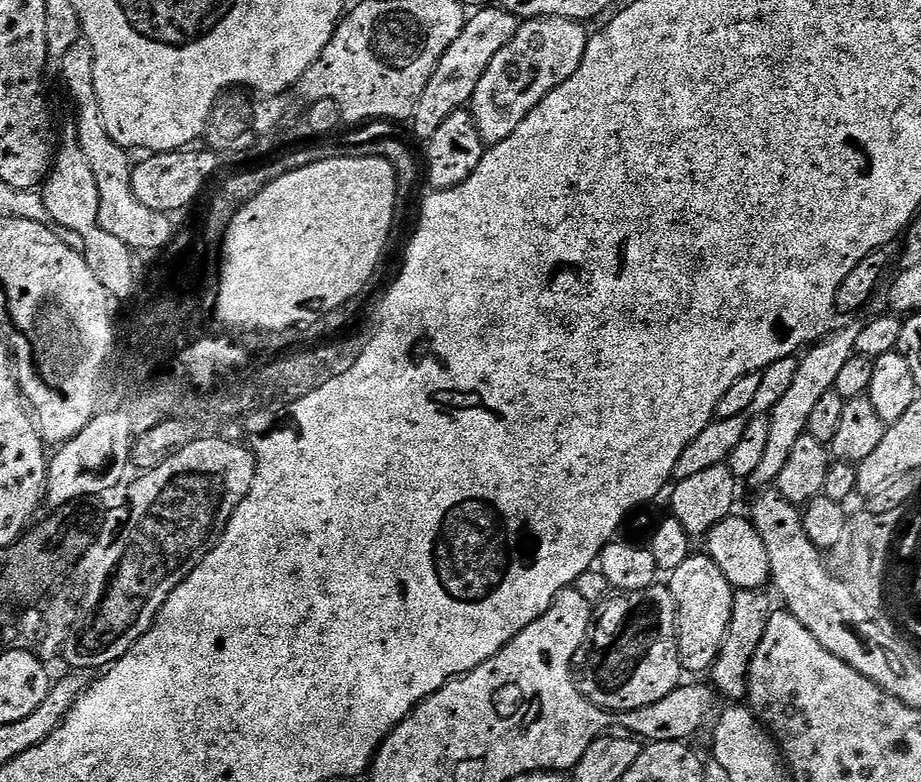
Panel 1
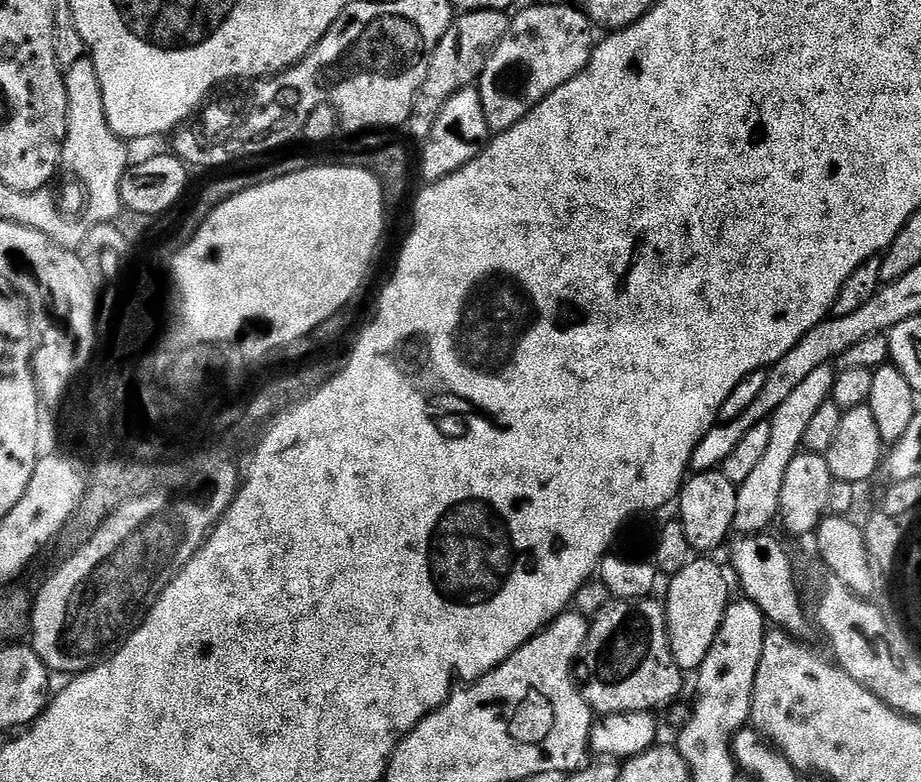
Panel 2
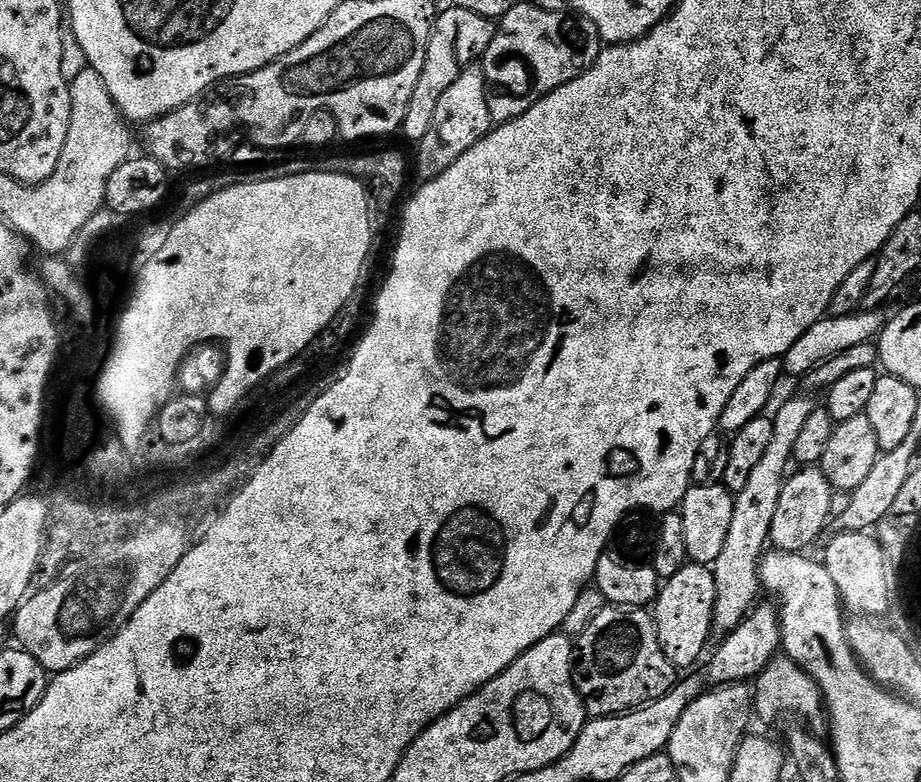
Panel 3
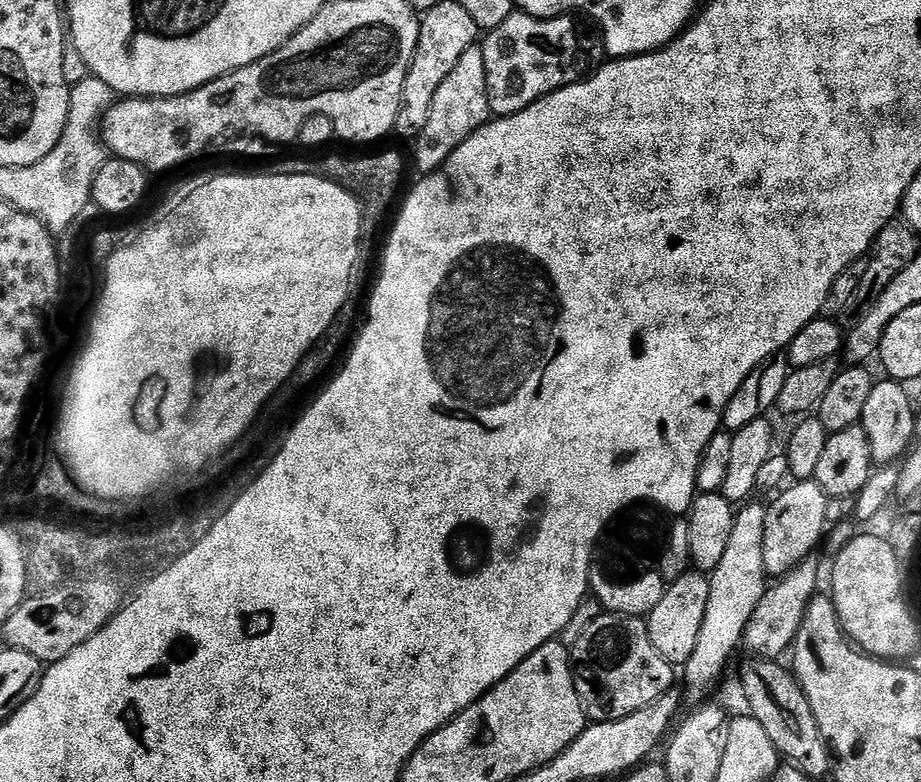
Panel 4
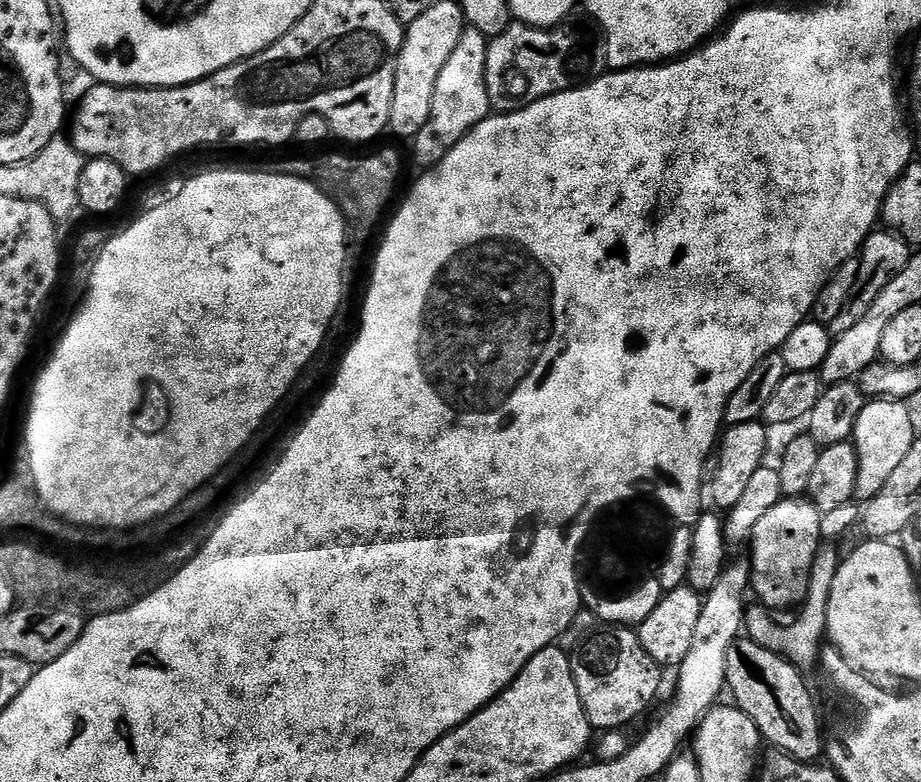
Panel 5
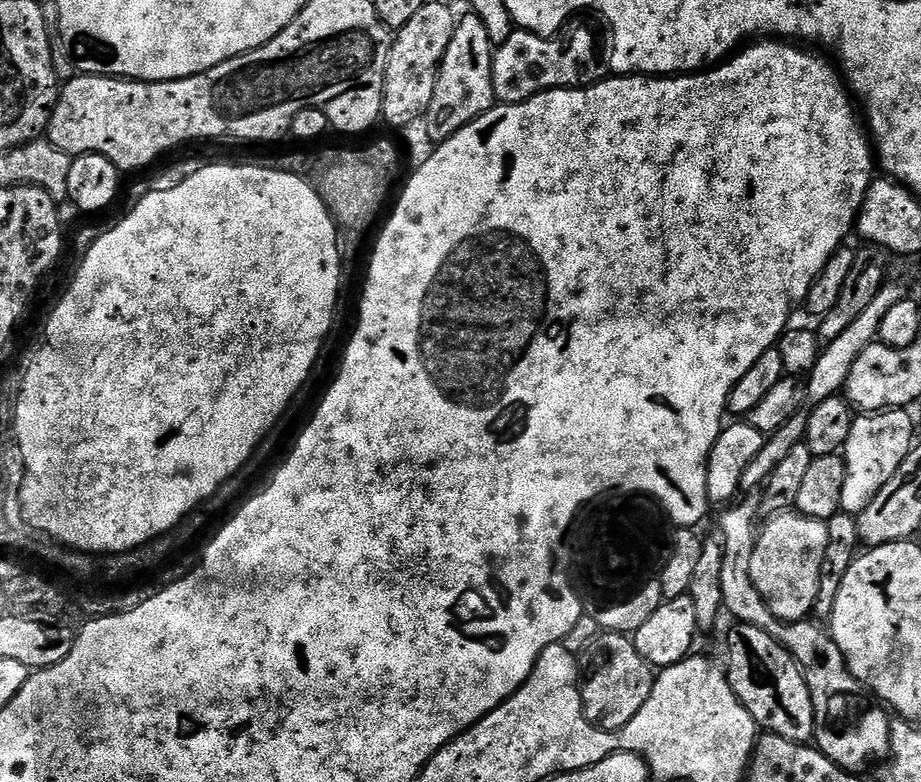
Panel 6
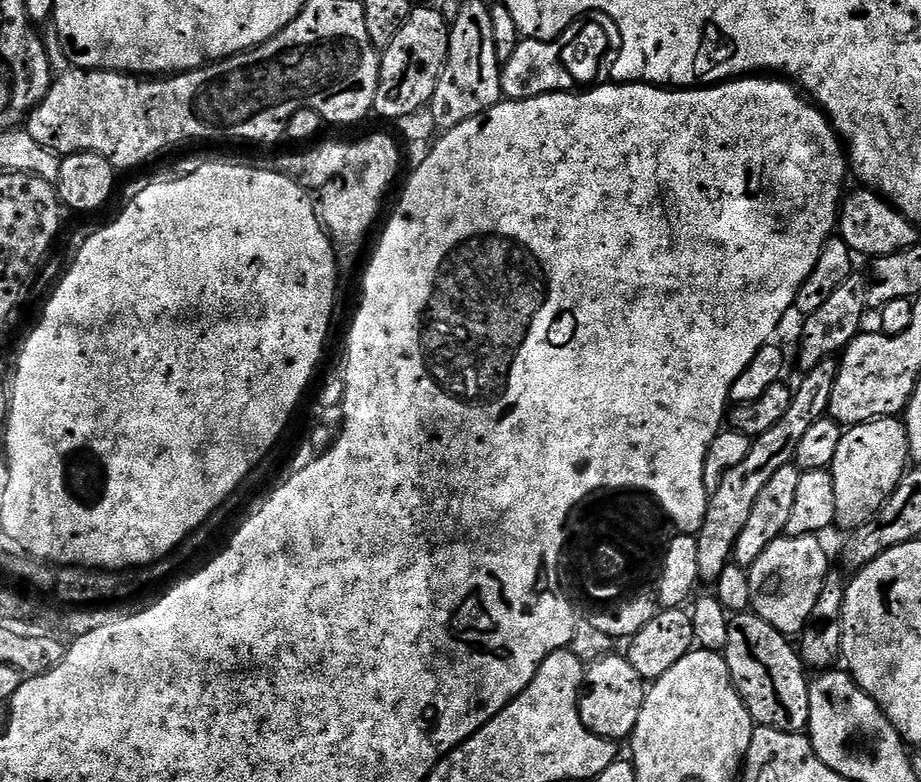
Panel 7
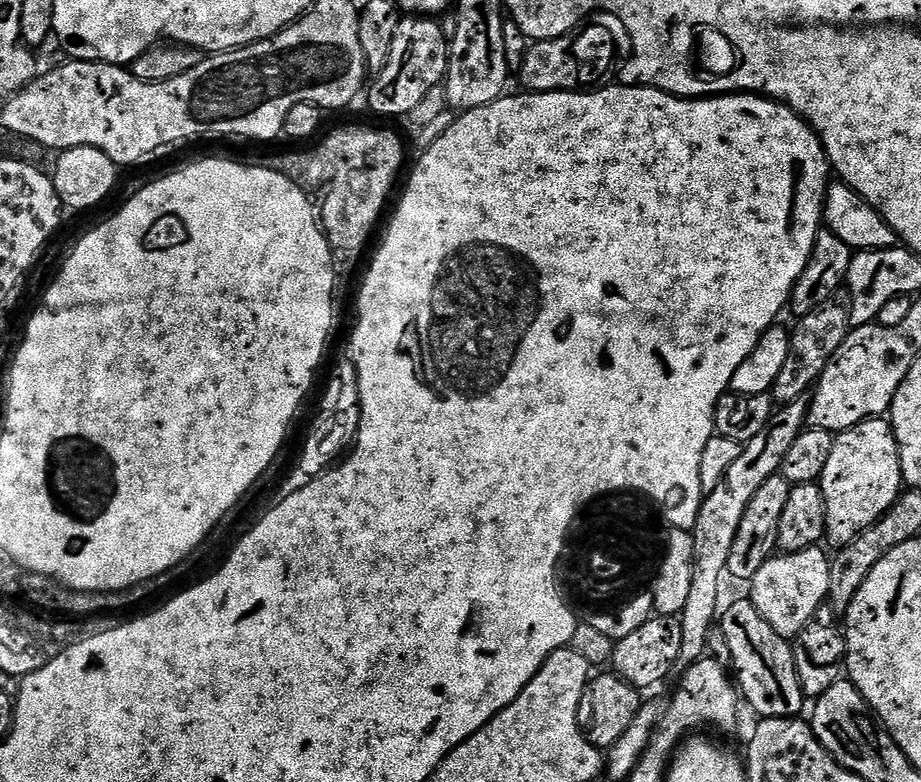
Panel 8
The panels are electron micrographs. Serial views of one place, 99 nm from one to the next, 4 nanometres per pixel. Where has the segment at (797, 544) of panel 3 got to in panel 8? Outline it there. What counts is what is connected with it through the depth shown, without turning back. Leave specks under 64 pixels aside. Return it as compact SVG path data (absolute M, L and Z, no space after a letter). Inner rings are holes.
M813 546L797 552L774 554L750 582L752 605L782 637L794 638L802 626L814 618L814 610L825 607L830 590L832 561L829 553L824 553L822 549L823 547Z

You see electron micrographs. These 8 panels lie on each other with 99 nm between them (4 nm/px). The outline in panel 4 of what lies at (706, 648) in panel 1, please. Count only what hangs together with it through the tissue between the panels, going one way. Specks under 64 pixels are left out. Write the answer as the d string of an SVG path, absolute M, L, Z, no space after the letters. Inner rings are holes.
M690 570L682 578L671 581L662 594L662 602L648 613L646 623L650 642L662 658L673 666L682 666L694 654L698 633L702 631L702 618L706 618L706 602L710 600L708 576L699 570Z

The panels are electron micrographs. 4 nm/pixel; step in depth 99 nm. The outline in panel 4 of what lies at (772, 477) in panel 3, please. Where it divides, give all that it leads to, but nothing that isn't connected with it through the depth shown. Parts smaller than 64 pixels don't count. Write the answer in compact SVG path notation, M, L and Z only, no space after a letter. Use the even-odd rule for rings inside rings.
M748 502L743 505L737 511L736 517L734 518L734 530L730 530L730 538L726 545L726 550L722 554L722 559L718 561L716 569L708 576L708 585L710 586L710 600L706 602L706 618L702 618L702 631L698 633L698 642L694 645L694 654L690 654L690 658L682 665L682 672L684 672L684 680L688 683L688 692L686 688L686 696L692 700L692 702L704 702L709 699L708 691L716 684L716 679L724 672L724 667L732 660L732 655L736 652L736 647L741 647L744 639L744 631L746 630L746 622L750 622L750 614L754 614L754 610L758 607L758 602L761 602L762 596L766 589L766 573L764 571L764 563L762 562L762 534L766 528L766 514L768 513L767 507L762 503L756 504L757 502Z

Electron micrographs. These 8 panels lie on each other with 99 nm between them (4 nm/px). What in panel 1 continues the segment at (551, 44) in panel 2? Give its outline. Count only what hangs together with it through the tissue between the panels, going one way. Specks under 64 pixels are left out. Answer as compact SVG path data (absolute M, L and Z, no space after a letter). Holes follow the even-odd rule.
M541 17L523 21L514 38L494 56L494 62L482 74L478 90L474 90L470 111L485 145L491 146L510 138L514 130L562 82L578 70L586 54L589 29L577 20Z

